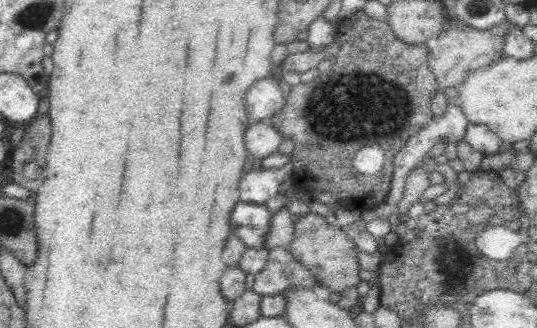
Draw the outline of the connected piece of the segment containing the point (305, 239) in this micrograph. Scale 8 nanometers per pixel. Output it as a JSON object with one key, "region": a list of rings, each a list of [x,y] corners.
{"region":[[[306,213],[296,216],[293,224],[293,238],[289,240],[286,246],[289,254],[293,255],[293,259],[297,263],[305,265],[311,271],[313,279],[317,281],[321,293],[324,296],[330,295],[331,293],[343,294],[344,290],[353,288],[360,282],[359,277],[357,277],[357,274],[359,274],[359,265],[357,264],[357,255],[355,254],[358,250],[357,246],[351,239],[347,238],[347,235],[341,229],[337,229],[335,225],[327,224],[324,217],[319,216],[319,214]]]}

